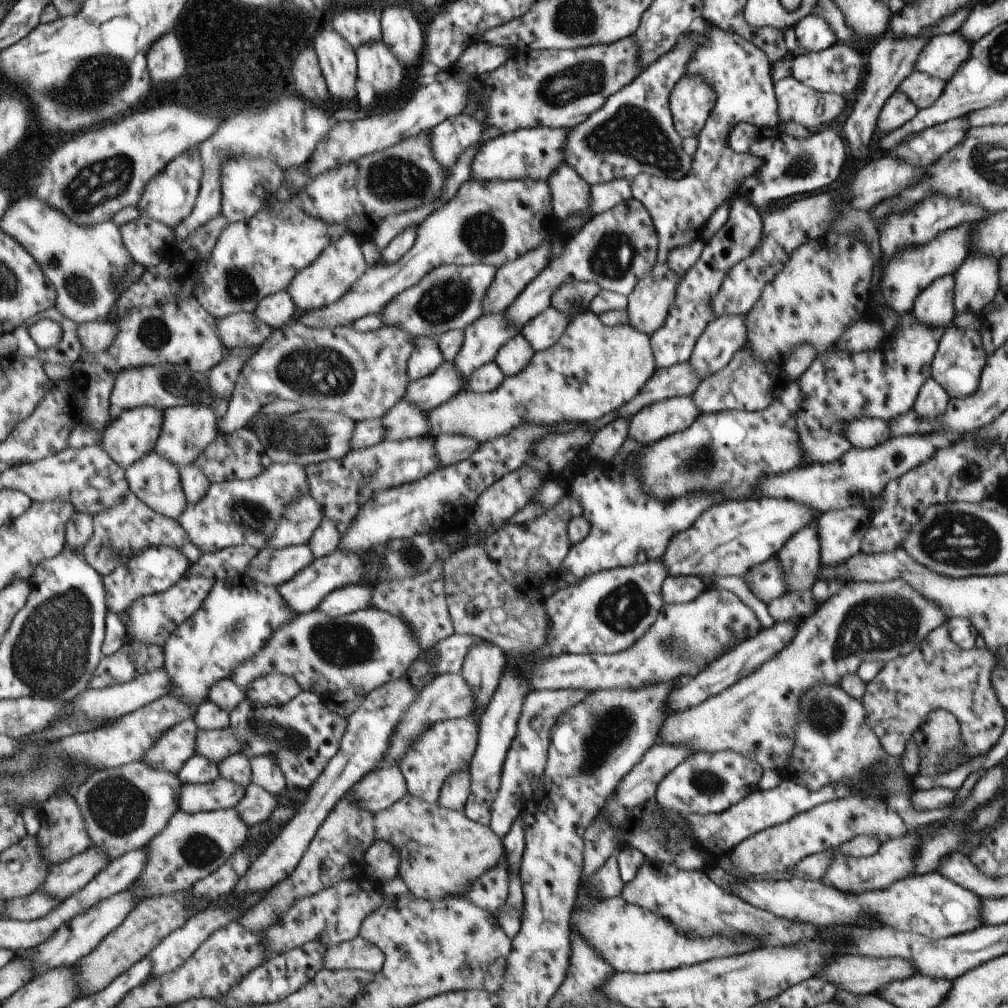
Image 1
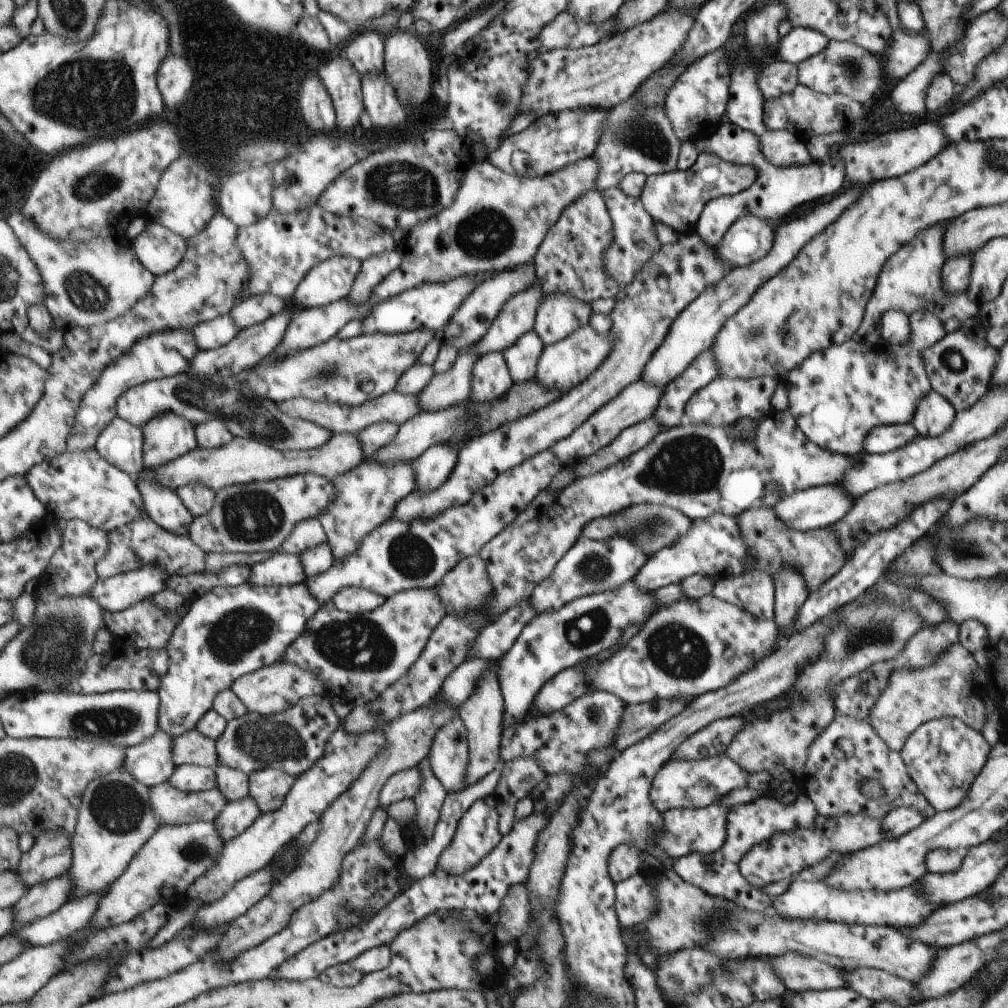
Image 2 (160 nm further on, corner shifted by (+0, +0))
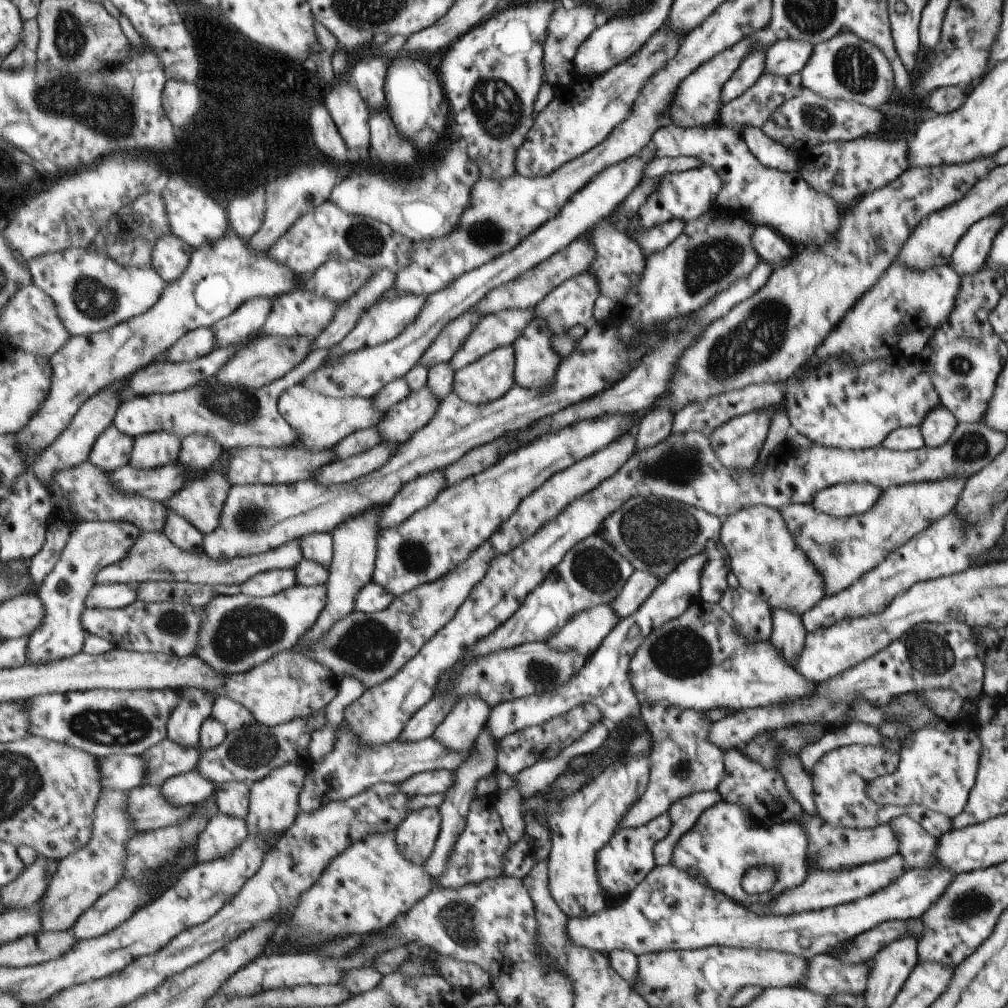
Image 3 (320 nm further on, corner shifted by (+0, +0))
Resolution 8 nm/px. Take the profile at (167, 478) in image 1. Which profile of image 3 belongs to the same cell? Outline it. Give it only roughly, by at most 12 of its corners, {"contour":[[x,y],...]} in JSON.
{"contour":[[167,508],[163,532],[185,552],[203,552],[205,537]]}

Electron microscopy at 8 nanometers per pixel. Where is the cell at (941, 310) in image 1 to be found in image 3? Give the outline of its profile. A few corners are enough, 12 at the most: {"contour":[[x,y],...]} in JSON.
{"contour":[[999,211],[974,222],[949,266],[959,276],[987,260],[1002,226]]}

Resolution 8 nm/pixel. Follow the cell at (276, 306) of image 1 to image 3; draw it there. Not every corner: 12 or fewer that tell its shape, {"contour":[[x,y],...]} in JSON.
{"contour":[[255,297],[215,323],[217,349],[261,332],[273,300]]}

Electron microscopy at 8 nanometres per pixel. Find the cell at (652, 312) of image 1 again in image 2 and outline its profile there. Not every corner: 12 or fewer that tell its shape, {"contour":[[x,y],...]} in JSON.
{"contour":[[695,231],[621,289],[613,352],[545,408],[465,440],[439,490],[391,519],[465,504],[640,378],[725,266]]}

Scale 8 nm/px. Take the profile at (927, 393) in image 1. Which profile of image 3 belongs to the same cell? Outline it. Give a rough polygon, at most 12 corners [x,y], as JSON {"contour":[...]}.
{"contour":[[941,404],[918,426],[924,446],[937,448],[953,434],[956,418]]}

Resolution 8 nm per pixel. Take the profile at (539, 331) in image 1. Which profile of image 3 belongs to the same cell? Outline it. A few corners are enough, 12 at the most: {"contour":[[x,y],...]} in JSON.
{"contour":[[591,271],[561,282],[538,302],[552,336],[587,326],[599,283]]}

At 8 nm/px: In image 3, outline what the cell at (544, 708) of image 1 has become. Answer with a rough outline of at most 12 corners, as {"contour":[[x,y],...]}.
{"contour":[[517,789],[498,794],[494,804],[511,845],[524,833]]}

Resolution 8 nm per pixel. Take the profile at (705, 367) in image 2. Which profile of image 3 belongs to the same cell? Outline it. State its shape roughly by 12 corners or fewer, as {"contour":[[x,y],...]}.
{"contour":[[649,410],[636,424],[637,450],[654,447],[671,433],[673,413]]}

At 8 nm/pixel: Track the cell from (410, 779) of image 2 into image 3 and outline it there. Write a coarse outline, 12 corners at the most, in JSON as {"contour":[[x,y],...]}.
{"contour":[[425,771],[399,785],[409,796],[444,794],[454,772]]}

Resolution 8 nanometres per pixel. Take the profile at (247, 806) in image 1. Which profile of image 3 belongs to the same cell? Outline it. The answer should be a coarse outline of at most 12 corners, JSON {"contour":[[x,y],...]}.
{"contour":[[219,812],[196,844],[196,862],[233,854],[246,819]]}

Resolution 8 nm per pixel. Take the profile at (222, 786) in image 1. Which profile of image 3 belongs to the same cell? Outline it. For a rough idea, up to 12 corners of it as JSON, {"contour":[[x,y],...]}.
{"contour":[[161,787],[128,792],[126,812],[143,832],[173,826],[196,806],[173,806]]}

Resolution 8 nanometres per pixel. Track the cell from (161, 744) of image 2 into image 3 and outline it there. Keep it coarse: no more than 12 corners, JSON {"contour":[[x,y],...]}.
{"contour":[[142,756],[99,759],[101,790],[132,791],[144,784]]}

